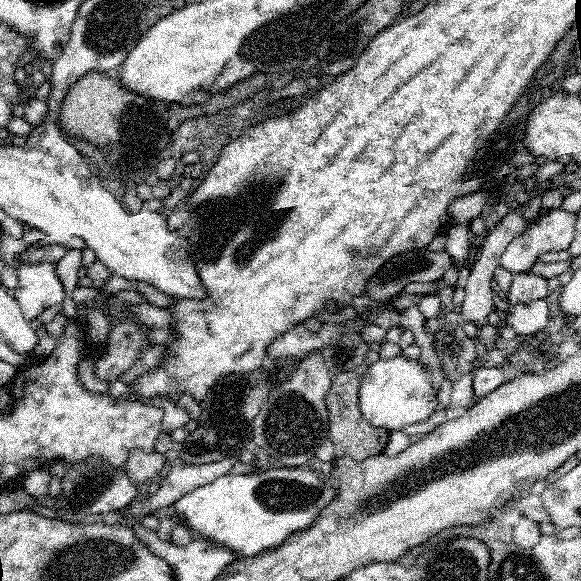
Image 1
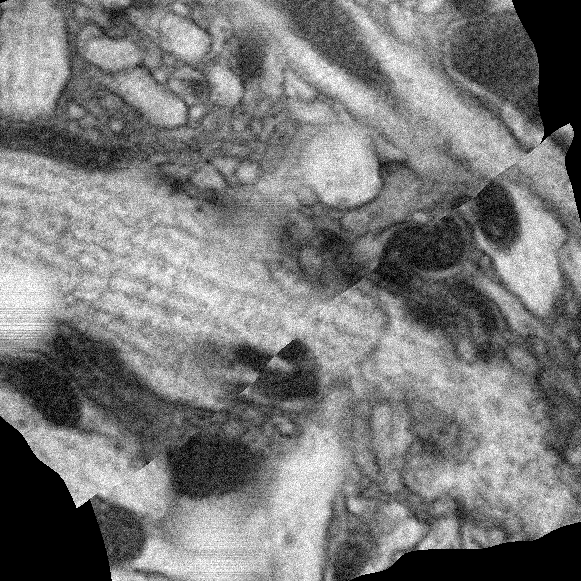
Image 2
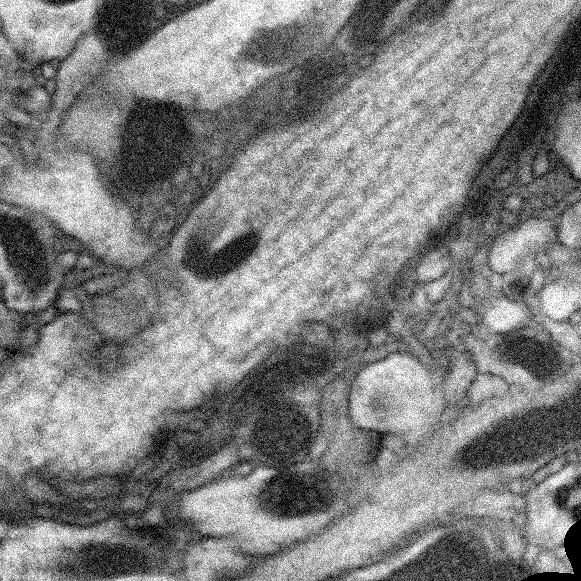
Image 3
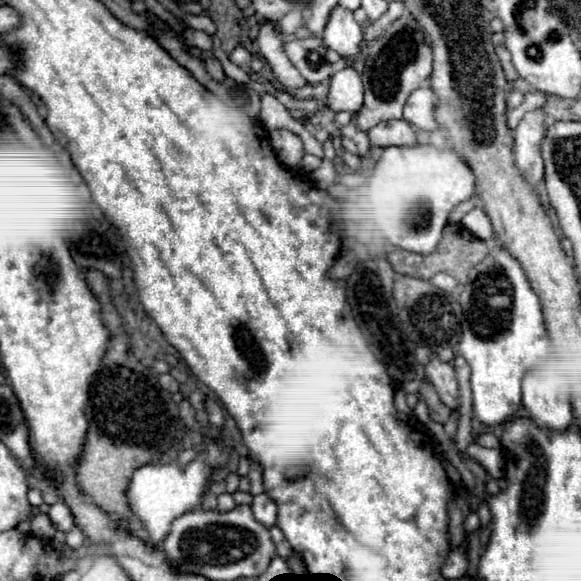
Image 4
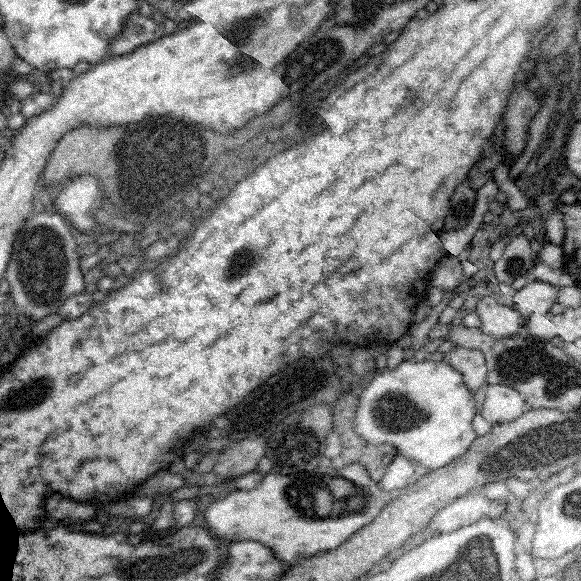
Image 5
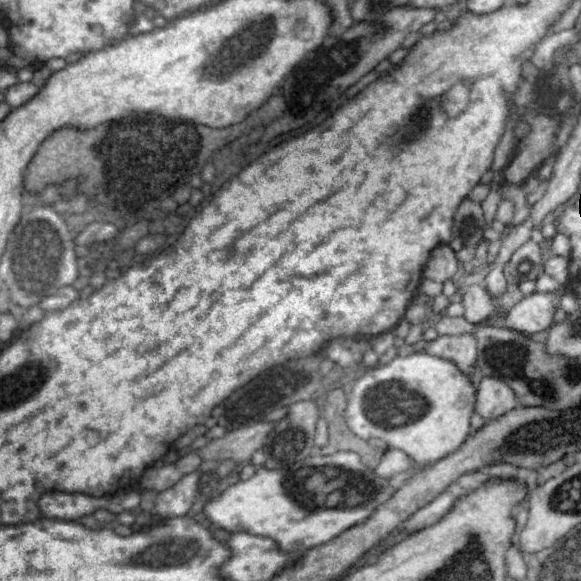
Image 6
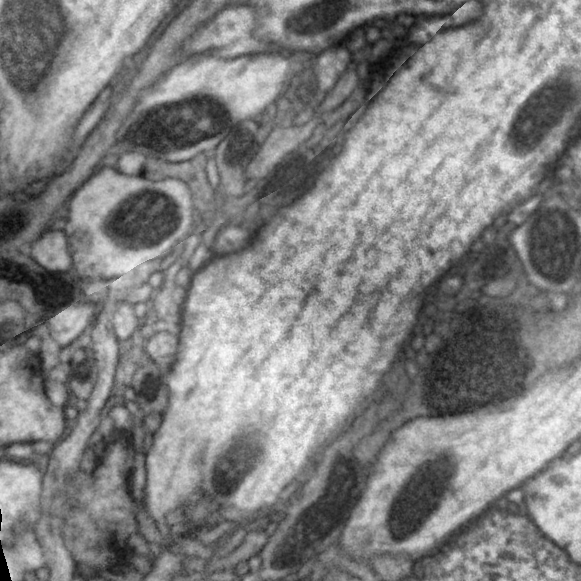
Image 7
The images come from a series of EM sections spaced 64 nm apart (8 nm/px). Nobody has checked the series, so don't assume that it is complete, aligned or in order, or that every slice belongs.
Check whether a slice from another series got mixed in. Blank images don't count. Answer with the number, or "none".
none

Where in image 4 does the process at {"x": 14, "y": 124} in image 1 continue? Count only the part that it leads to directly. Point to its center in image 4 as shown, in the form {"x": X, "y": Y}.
{"x": 75, "y": 540}

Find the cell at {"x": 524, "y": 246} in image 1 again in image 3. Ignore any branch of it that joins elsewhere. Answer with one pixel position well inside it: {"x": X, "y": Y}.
{"x": 529, "y": 237}

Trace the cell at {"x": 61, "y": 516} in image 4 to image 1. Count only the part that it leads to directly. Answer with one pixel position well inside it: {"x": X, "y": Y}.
{"x": 35, "y": 111}

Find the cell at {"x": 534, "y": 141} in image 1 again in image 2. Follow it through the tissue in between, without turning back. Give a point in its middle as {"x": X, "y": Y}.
{"x": 32, "y": 65}

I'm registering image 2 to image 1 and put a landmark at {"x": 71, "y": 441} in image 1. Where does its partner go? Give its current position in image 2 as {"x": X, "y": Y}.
{"x": 527, "y": 442}

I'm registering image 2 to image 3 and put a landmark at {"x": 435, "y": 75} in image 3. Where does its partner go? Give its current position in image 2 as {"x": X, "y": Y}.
{"x": 27, "y": 242}

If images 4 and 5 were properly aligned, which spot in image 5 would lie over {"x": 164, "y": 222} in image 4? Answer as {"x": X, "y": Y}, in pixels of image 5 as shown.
{"x": 349, "y": 163}

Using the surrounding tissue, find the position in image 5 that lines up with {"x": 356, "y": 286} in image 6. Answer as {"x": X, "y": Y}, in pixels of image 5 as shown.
{"x": 366, "y": 294}

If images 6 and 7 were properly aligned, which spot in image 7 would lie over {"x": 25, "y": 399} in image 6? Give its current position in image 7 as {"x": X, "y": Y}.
{"x": 527, "y": 104}

